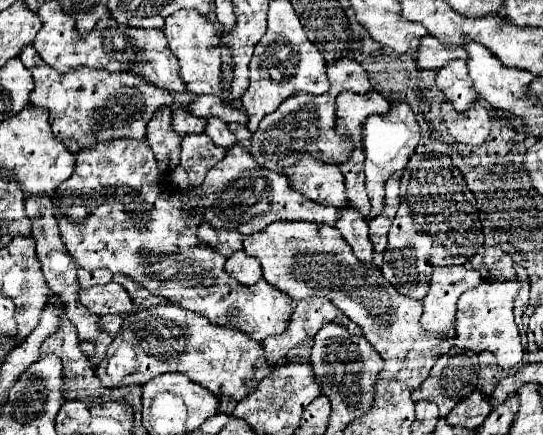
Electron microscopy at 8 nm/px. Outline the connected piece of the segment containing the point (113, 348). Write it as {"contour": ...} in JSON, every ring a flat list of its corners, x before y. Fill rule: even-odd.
{"contour":[[166,302,126,316,122,330,106,350,106,364,94,366,94,374,100,378,104,388,120,388,146,384,150,378,164,372,180,372,210,390,214,396,234,396,242,400,256,390,256,384,266,374,274,370,272,366,254,370,254,362,262,362,262,350,258,350,258,346,258,342,246,338,246,334,234,328,214,326,208,318],[254,374,258,374,258,382,254,382]]}

